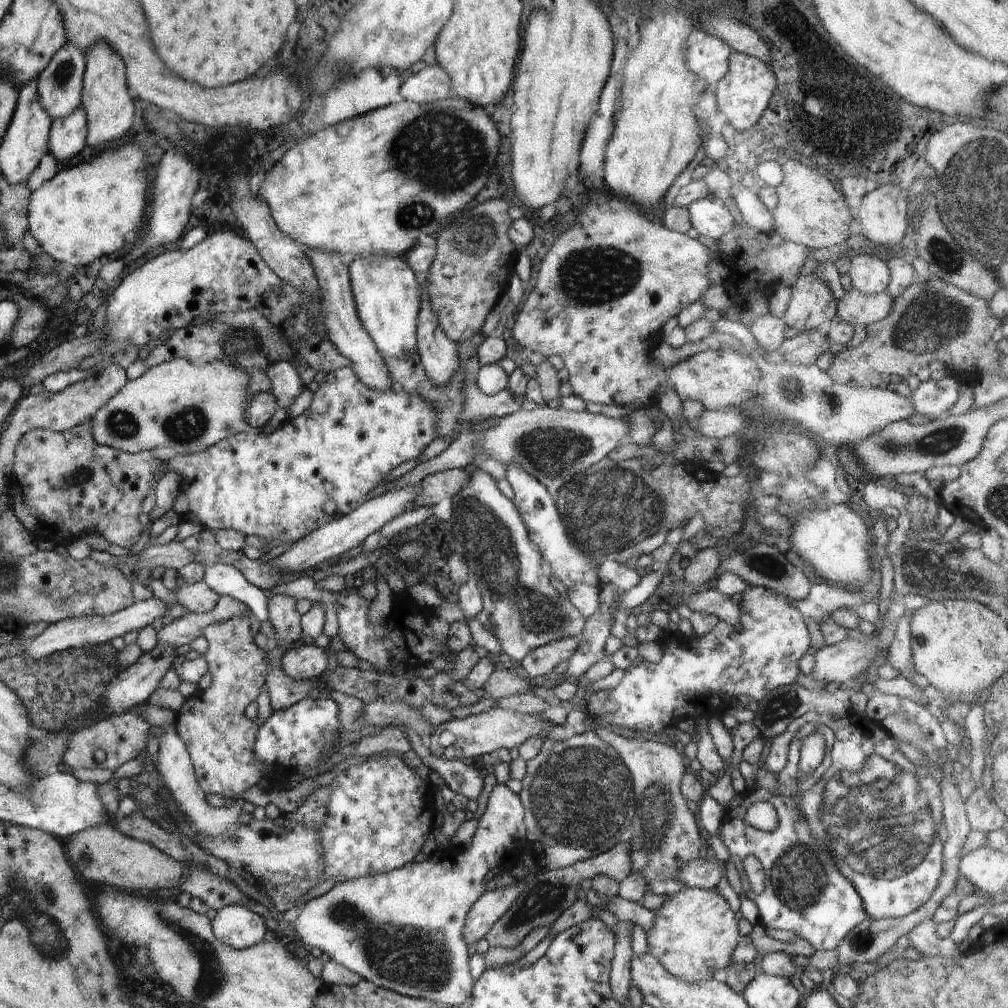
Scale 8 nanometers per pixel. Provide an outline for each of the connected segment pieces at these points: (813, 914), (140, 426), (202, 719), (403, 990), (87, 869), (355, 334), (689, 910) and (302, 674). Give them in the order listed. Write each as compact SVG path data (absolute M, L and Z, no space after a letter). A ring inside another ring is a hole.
M810 720L796 732L796 738L792 739L790 748L792 750L798 748L803 738L814 732L820 732L826 743L826 754L818 768L810 776L798 776L798 784L796 784L796 756L792 752L792 760L788 756L784 770L778 774L778 788L775 791L771 792L763 787L747 790L742 795L742 802L736 808L726 809L726 815L720 827L720 840L724 842L729 860L735 863L734 866L743 880L745 876L742 860L746 856L756 856L764 868L766 875L764 892L756 894L745 881L738 889L743 897L752 900L758 907L759 923L774 930L792 930L820 952L837 948L848 932L864 922L868 916L854 885L836 870L834 858L826 850L826 843L818 844L812 837L810 826L800 824L808 823L804 812L800 810L800 796L802 792L814 788L814 784L831 767L831 747L836 740L836 733L832 732L830 727ZM788 776L790 776L791 786L788 784ZM792 790L798 790L800 796L792 794ZM758 801L770 802L774 806L779 818L779 827L776 830L763 831L746 823L746 810Z
M175 358L149 368L142 376L131 380L107 400L91 418L96 442L127 453L139 453L170 448L177 455L193 455L211 447L233 434L244 433L248 423L244 420L247 407L247 384L244 370L234 365L213 360L207 365L196 365L183 358Z
M248 609L243 615L211 624L203 630L203 636L208 641L208 649L202 656L209 664L207 671L212 676L212 682L205 691L198 690L186 697L180 712L176 714L175 728L187 746L198 784L207 796L212 793L224 798L238 798L244 790L257 785L262 777L268 777L270 770L253 755L252 747L259 726L256 720L248 719L244 714L248 704L256 701L260 688L264 688L265 676L268 676L266 668L269 666L269 650L258 648L254 642L255 637L250 631L250 615L253 616Z
M496 782L490 792L486 811L470 846L449 845L436 850L423 862L412 861L403 867L375 875L364 875L338 883L322 896L302 905L294 928L298 935L292 943L320 948L331 960L360 974L377 987L407 997L460 1006L471 997L474 977L469 969L468 945L463 935L466 917L472 905L485 893L484 877L504 862L520 863L528 846L525 810L518 794Z
M100 825L81 832L76 840L66 841L66 855L72 862L74 872L88 880L97 880L102 884L119 886L132 891L156 891L163 888L181 889L185 864L169 857L155 845L132 839L110 825Z
M304 246L302 248L305 248L307 258L315 270L316 280L319 284L319 298L322 304L321 316L323 317L323 326L327 331L328 338L336 345L338 352L349 360L350 368L354 371L354 374L368 388L373 388L377 391L394 389L395 386L391 381L381 354L358 318L347 258L335 252L326 252Z
M684 887L654 910L653 923L645 932L647 952L680 980L689 983L710 980L716 970L727 969L733 962L732 953L741 937L734 913L720 893Z
M298 643L280 658L284 672L295 681L321 677L328 665L328 654L314 644Z

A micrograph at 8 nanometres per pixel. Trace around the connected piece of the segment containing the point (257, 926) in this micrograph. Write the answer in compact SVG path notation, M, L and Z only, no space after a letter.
M241 904L226 905L212 913L211 925L216 940L238 950L262 941L267 930L264 917Z

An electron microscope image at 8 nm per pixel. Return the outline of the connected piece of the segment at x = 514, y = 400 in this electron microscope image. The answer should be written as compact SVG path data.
M478 351L472 352L470 360L464 368L464 410L460 414L458 424L471 424L484 426L497 419L509 416L522 409L525 398L514 396L510 390L505 389L494 395L486 395L476 386L476 373L480 362L478 362Z

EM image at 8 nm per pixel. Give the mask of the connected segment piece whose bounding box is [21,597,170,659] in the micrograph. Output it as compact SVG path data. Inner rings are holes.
M153 597L145 601L136 600L136 602L128 608L105 617L96 615L91 617L64 619L57 623L49 624L48 627L46 627L34 640L25 640L25 648L21 653L28 653L28 657L39 659L62 651L79 649L82 647L94 647L104 644L104 642L110 642L110 640L112 640L112 638L116 638L116 636L120 636L120 638L122 638L126 632L132 632L132 630L140 631L141 628L154 622L156 618L168 615L169 611L170 607L160 599Z

